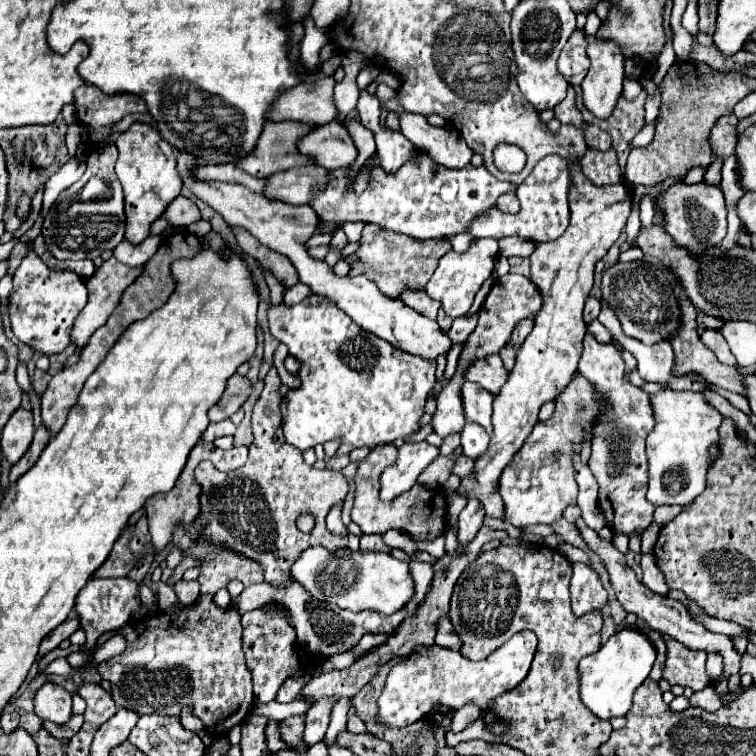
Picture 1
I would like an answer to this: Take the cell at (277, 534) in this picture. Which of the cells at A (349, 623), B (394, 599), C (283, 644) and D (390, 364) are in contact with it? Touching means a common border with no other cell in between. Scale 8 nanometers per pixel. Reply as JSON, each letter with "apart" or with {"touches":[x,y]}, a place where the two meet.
{"A":{"touches":[276,584]},"B":{"touches":[309,547]},"C":"apart","D":{"touches":[280,410]}}

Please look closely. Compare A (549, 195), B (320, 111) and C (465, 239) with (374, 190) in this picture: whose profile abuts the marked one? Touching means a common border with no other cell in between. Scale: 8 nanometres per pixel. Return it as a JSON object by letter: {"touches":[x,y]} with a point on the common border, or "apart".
{"A":{"touches":[477,216]},"B":"apart","C":{"touches":[455,234]}}

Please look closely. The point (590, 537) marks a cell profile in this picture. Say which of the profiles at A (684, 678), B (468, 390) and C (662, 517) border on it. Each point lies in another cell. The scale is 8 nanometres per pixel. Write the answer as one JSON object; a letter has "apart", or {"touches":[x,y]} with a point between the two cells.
{"A":{"touches":[684,644]},"B":"apart","C":"apart"}

